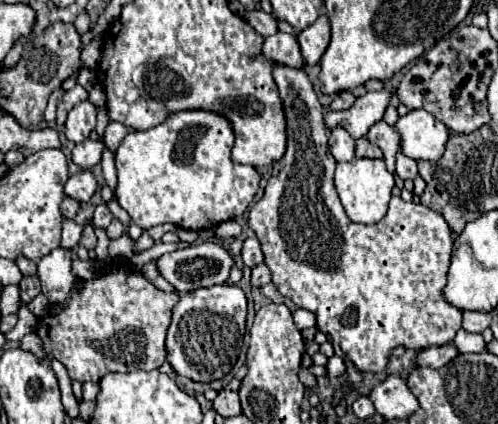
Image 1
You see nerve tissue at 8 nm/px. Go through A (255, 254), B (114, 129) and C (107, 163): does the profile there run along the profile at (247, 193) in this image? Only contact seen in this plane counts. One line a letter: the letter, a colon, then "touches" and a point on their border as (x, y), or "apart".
A: apart
B: touches (122, 141)
C: touches (117, 175)

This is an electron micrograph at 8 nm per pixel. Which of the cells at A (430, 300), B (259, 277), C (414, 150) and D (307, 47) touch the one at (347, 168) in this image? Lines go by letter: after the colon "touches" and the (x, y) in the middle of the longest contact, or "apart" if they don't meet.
A: touches (345, 210)
B: apart
C: apart
D: apart

